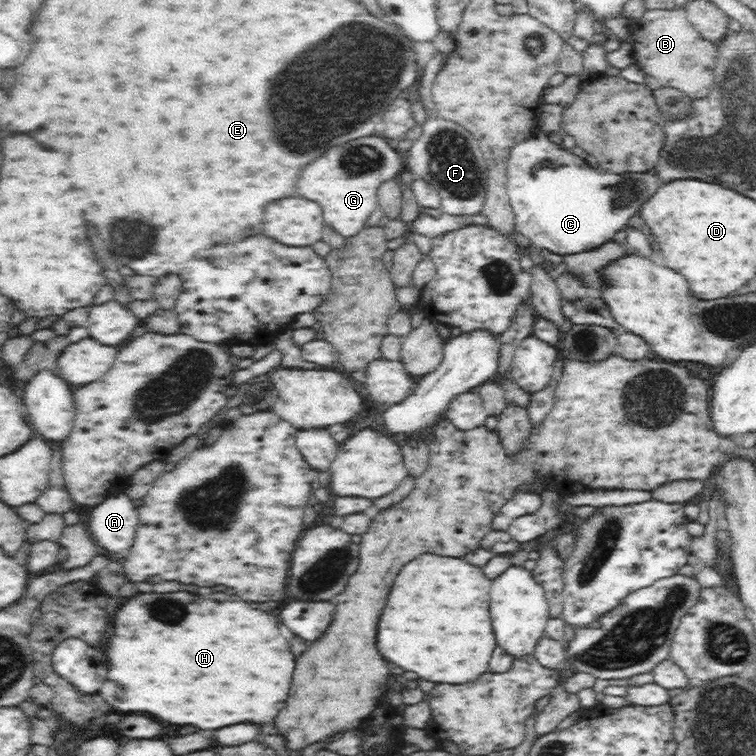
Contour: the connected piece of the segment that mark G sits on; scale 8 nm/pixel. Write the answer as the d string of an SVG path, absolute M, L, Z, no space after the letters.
M381 134L364 136L360 140L350 140L350 144L342 144L342 146L334 146L334 148L326 150L326 154L322 154L316 160L316 164L312 164L312 168L306 168L302 172L302 178L298 180L296 186L298 186L298 194L302 198L314 200L322 206L326 224L330 224L338 234L348 238L356 236L364 229L364 223L370 218L370 214L379 209L378 188L380 188L380 184L397 178L405 167L404 160L390 140Z

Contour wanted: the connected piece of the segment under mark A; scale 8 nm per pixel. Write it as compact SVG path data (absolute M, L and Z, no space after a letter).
M126 494L109 496L102 504L96 505L90 512L88 530L98 546L104 548L105 556L119 559L131 546L135 539L135 530L139 523L136 502L130 501Z

